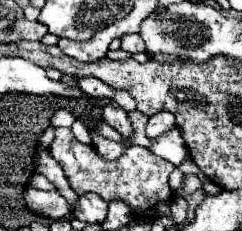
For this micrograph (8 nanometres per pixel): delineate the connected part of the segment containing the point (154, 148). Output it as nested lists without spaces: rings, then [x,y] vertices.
[[[172,128],[168,134],[152,140],[150,152],[172,162],[174,166],[180,166],[184,160],[188,160],[188,150],[186,150],[186,144],[182,140],[180,128]]]

